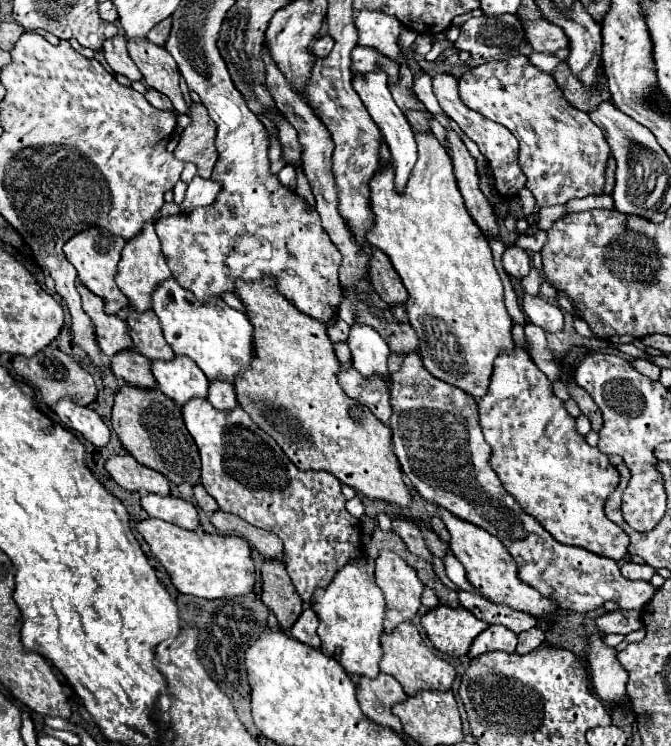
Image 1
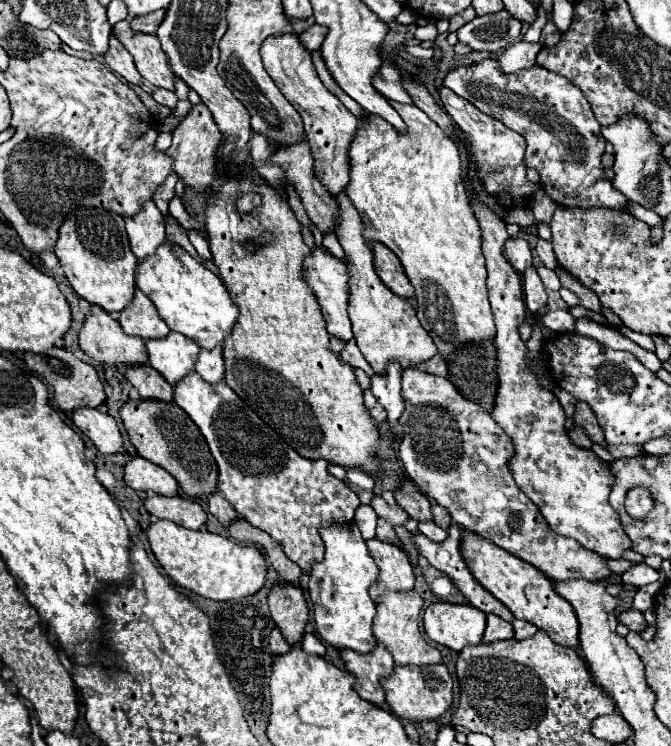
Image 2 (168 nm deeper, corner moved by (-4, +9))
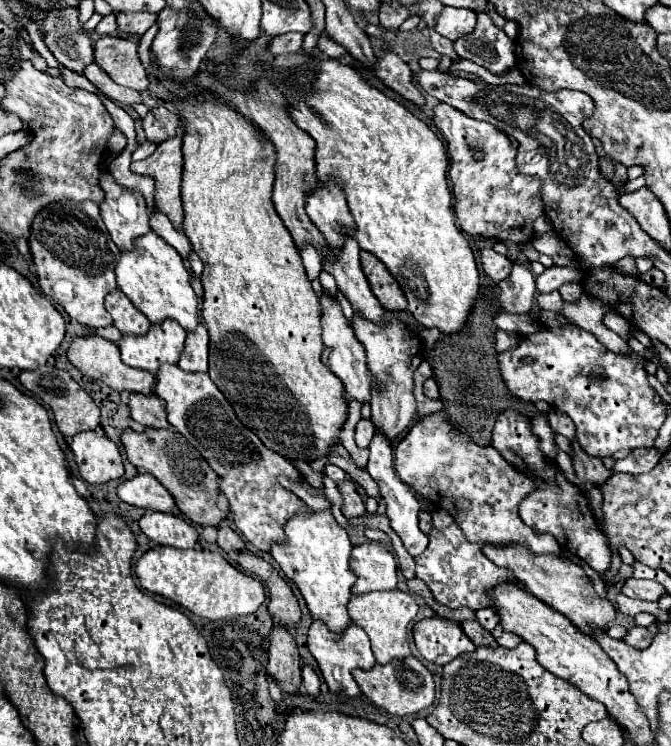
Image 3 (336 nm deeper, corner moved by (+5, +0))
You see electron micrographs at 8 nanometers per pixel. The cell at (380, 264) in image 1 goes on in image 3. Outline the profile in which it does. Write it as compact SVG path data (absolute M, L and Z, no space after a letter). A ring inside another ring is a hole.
M361 252L361 266L371 284L373 294L377 296L383 308L389 308L389 310L407 308L405 294L401 292L397 280L391 276L391 272L385 268L383 262L379 262L371 252Z

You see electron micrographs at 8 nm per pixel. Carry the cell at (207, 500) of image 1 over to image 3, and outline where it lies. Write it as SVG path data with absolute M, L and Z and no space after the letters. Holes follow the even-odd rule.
M217 526L215 530L217 530L217 544L225 552L237 552L237 550L245 548L243 538L237 532L233 532L229 526Z

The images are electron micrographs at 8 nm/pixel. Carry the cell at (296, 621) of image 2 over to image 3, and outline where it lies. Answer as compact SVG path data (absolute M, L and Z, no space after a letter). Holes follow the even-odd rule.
M273 626L269 632L269 664L267 672L279 680L281 688L297 694L301 686L301 658L295 644L295 634L287 626Z

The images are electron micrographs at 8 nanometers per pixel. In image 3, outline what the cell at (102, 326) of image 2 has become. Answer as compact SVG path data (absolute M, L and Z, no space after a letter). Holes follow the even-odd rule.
M83 336L83 338L75 338L67 350L67 358L69 362L81 370L85 376L95 378L105 382L109 388L121 392L141 392L141 394L151 394L153 382L155 378L151 378L151 374L143 374L143 370L131 370L131 366L123 364L121 354L119 354L119 346L111 340L105 340L101 336Z

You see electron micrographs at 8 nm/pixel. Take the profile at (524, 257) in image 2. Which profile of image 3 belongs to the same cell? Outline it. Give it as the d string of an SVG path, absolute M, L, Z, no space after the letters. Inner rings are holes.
M483 248L481 250L481 260L483 260L483 272L487 274L489 280L493 282L501 282L505 280L509 274L511 274L511 268L513 268L513 260L509 260L507 256L503 254L497 254L495 250L487 250Z

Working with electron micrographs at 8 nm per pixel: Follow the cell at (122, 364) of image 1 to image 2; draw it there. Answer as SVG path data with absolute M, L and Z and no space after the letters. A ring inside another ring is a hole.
M150 365L128 367L126 379L140 391L142 399L154 399L154 401L162 401L162 403L172 403L174 389Z

